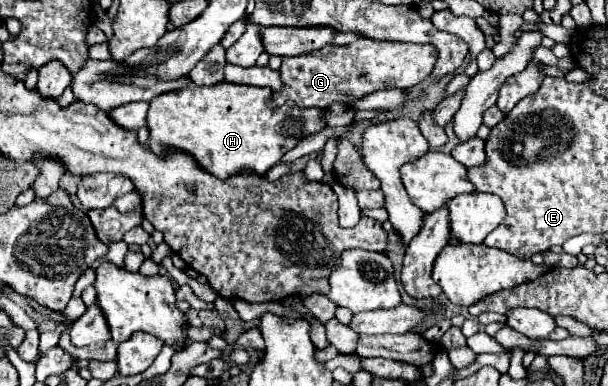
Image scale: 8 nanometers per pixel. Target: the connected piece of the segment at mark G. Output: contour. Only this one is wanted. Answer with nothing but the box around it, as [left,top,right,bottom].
[270,38,436,108]

